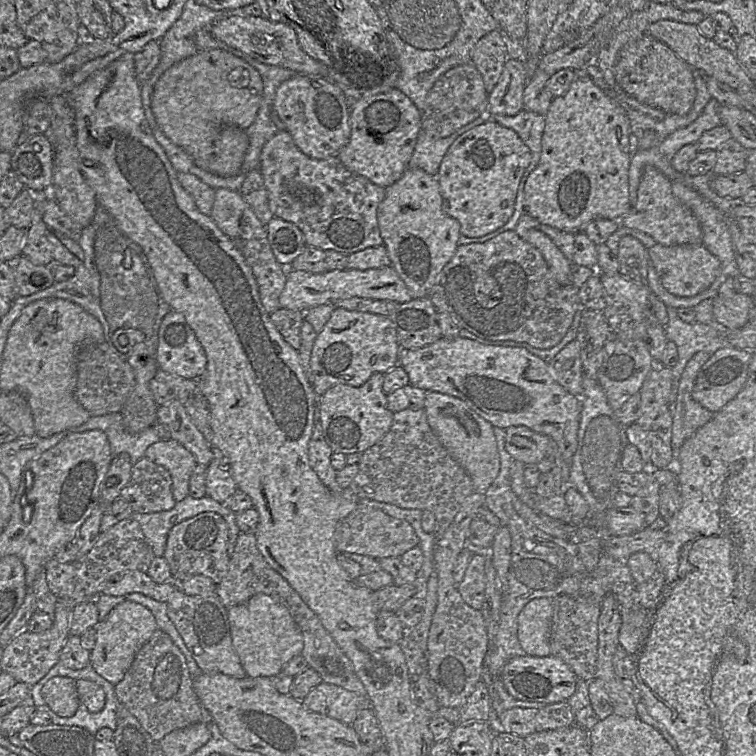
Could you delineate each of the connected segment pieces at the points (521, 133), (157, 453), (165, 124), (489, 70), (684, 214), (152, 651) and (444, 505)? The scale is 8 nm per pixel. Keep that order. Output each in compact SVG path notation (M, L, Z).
M522 109L514 116L491 116L491 119L505 128L517 133L523 143L531 152L531 162L526 168L522 178L528 177L536 168L541 156L541 141L545 127L545 116Z
M172 439L160 440L145 450L144 457L169 472L176 502L189 495L189 481L197 462L183 445Z
M199 50L163 73L154 87L151 107L164 135L195 162L209 157L224 127L247 129L254 122L262 94L261 76L250 64L224 50Z
M500 30L487 33L476 43L471 63L481 74L488 94L497 84L507 59L507 48Z
M645 165L637 190L637 200L631 211L619 220L619 226L650 235L656 243L665 246L702 244L699 221L672 192L671 181L656 167Z
M157 629L138 651L124 678L114 686L117 699L141 723L151 738L159 743L170 732L202 721L201 703L197 698L185 656L168 634Z
M424 408L395 412L389 431L361 454L358 465L359 471L349 486L358 498L432 512L436 519L433 533L436 540L474 491L467 472L449 455L431 429Z

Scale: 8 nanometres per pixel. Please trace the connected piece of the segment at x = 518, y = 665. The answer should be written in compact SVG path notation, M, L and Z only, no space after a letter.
M517 656L508 661L502 671L501 679L508 693L515 699L553 704L567 702L574 694L578 681L577 675L559 658Z

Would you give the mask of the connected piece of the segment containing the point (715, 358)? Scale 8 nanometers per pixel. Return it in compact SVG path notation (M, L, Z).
M725 346L717 350L698 372L692 391L693 399L712 413L718 412L735 398L744 387L751 360L752 352L749 350L742 350L733 346Z

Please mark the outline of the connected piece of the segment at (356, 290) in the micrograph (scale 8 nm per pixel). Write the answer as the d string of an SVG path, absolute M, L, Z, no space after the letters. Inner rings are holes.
M392 265L366 270L340 269L312 273L303 270L287 269L285 287L279 297L281 308L305 312L309 308L334 304L342 299L360 297L368 299L391 300L404 303L413 299L405 282Z

